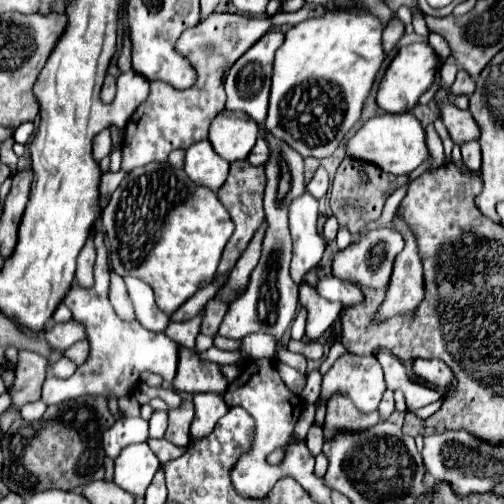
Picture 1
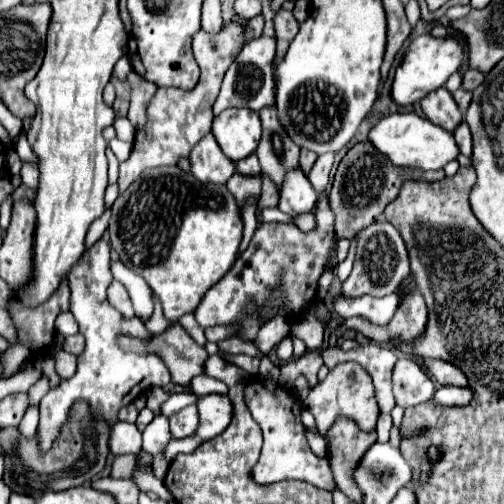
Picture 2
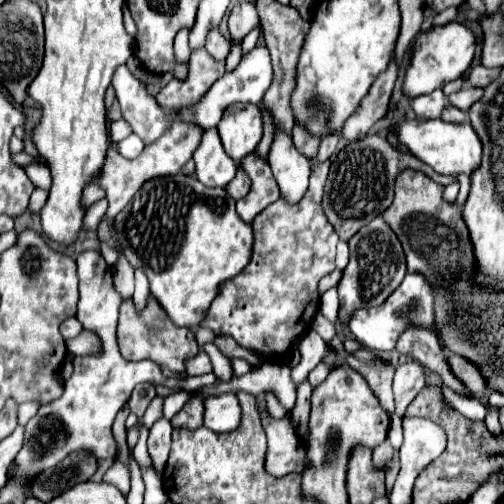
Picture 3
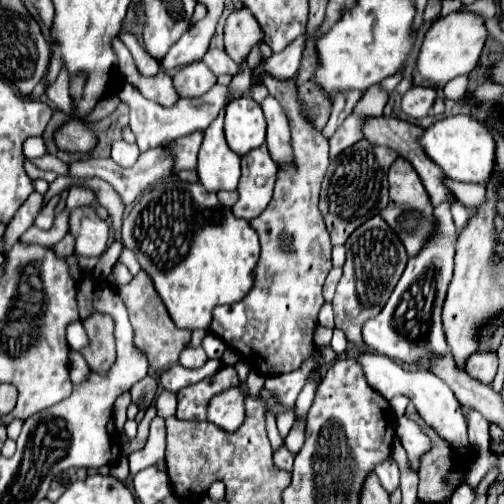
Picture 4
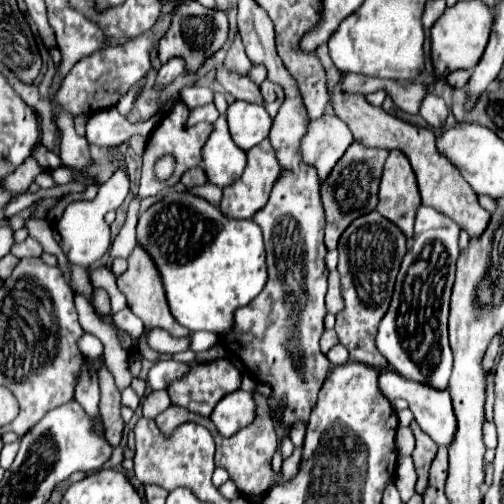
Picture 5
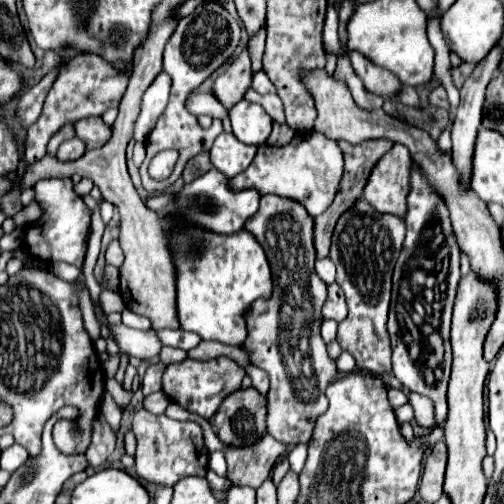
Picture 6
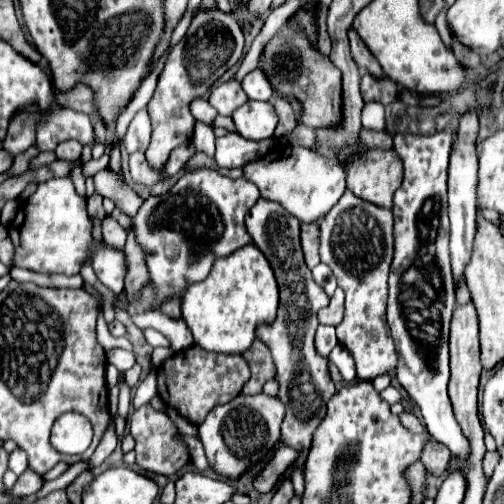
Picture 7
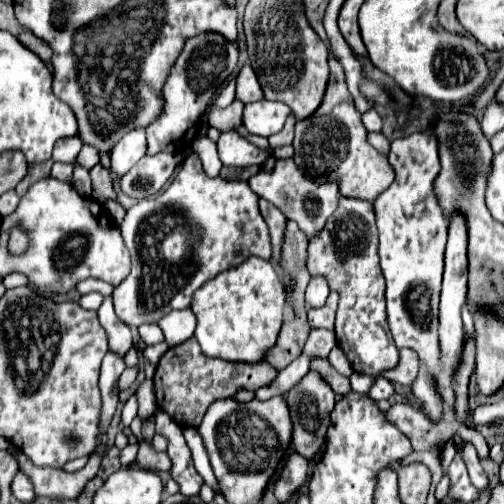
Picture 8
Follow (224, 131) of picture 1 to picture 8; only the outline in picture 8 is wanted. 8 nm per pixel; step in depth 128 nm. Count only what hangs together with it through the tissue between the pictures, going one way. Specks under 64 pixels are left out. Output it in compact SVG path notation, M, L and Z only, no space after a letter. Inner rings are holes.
M260 100L244 106L242 124L250 134L268 138L270 134L276 134L282 130L288 114L290 114L290 108L284 102Z

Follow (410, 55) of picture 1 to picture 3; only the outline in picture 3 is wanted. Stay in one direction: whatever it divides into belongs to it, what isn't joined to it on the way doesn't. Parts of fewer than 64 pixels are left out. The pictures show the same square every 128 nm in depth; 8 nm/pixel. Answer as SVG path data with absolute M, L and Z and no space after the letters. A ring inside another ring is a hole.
M450 22L446 26L434 26L428 32L422 32L412 46L412 58L410 66L404 74L402 92L408 98L416 98L422 94L430 94L436 88L442 88L444 84L462 78L462 74L470 68L472 58L476 50L476 38L474 32L458 22Z

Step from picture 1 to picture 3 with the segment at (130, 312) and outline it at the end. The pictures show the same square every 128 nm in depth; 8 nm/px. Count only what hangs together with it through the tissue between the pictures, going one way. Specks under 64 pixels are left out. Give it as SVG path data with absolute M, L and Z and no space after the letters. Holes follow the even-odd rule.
M120 256L118 264L114 266L114 288L122 300L130 300L134 294L134 268L124 256Z

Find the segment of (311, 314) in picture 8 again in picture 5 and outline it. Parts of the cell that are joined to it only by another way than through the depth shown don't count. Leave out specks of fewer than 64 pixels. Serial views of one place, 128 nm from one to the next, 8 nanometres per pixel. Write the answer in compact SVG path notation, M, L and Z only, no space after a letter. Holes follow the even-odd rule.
M332 270L328 276L328 294L326 294L326 310L330 314L338 314L344 308L344 300L340 294L340 274Z

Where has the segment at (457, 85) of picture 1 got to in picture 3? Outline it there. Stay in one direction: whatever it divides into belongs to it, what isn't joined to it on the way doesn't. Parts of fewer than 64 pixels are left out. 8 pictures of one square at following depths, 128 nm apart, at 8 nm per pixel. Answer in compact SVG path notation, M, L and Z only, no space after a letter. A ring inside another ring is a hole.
M474 66L470 70L468 76L468 84L476 86L476 88L484 88L488 86L492 80L496 80L500 76L500 68L484 68L484 66Z

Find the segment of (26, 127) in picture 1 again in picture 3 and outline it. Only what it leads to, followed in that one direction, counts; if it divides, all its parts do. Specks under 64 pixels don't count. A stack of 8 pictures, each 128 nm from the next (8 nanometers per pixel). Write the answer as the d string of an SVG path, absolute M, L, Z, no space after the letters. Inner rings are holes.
M34 160L30 164L26 164L26 174L32 180L35 187L49 190L52 184L52 177L49 168L46 168L40 160Z

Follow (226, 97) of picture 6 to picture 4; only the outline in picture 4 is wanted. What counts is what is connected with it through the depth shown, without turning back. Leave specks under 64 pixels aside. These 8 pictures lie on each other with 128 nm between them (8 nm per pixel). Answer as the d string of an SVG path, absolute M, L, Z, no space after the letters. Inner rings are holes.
M248 8L234 10L224 26L224 46L234 62L240 62L262 40L262 28Z

